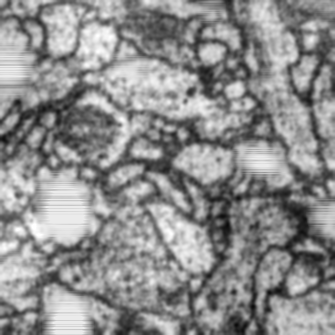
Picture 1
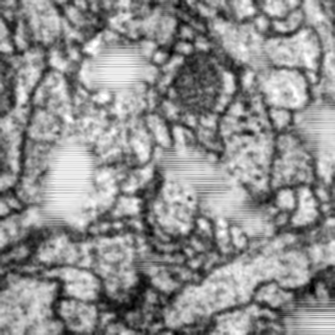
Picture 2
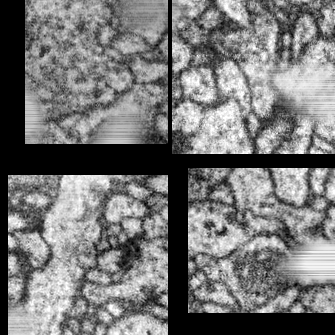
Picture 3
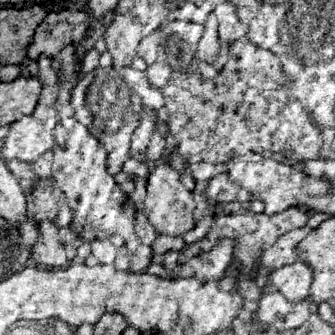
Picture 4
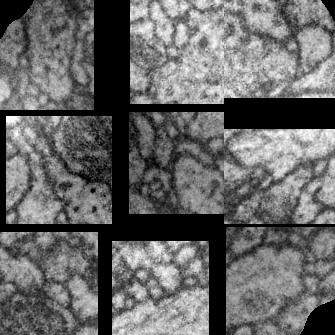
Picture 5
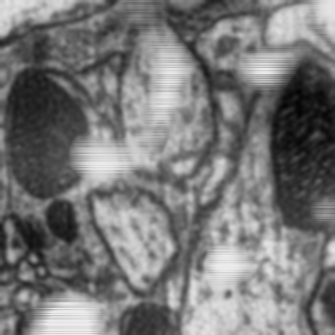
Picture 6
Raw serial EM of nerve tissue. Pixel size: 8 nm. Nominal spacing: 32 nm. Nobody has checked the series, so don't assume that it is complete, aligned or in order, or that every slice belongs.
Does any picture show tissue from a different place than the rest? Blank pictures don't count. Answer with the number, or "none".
6

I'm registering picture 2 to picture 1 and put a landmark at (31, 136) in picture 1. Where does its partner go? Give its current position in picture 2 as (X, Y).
(184, 29)

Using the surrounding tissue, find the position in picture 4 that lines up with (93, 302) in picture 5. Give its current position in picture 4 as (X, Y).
(54, 252)

